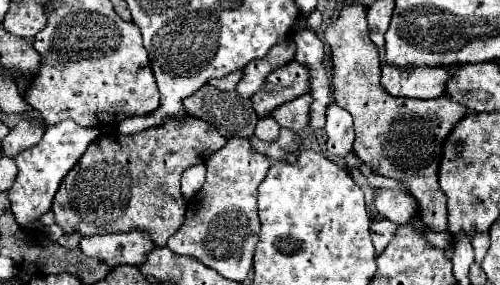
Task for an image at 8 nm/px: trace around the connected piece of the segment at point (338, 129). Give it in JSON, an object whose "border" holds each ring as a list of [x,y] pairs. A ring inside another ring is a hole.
{"border":[[[330,103],[328,107],[328,119],[326,119],[326,149],[330,155],[338,155],[338,157],[346,157],[346,153],[352,151],[352,143],[354,143],[354,129],[352,129],[352,115],[338,107],[336,103]]]}

